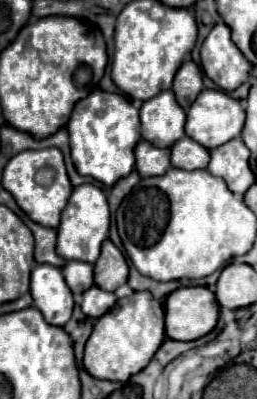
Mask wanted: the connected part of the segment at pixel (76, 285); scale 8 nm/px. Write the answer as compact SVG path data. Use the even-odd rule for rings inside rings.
M67 261L63 267L63 277L73 295L79 299L79 295L93 285L93 265L85 261Z

